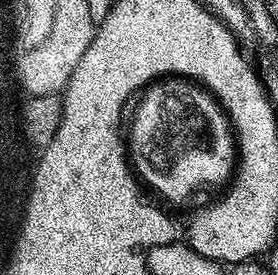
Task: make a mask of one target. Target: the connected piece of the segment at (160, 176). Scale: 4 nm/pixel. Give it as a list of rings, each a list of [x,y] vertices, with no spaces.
[[[164,79],[144,92],[132,131],[128,153],[135,174],[162,196],[182,201],[194,191],[223,185],[236,167],[236,141],[221,104],[205,88],[184,79]]]

